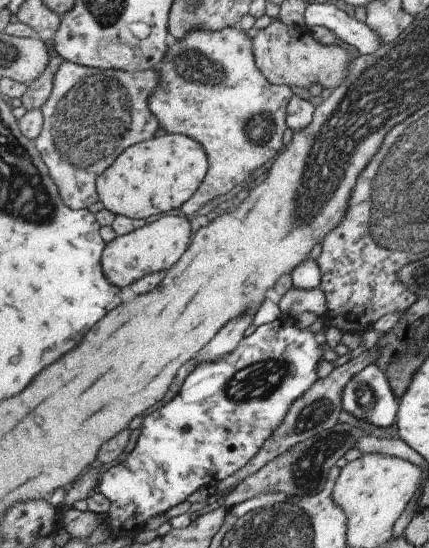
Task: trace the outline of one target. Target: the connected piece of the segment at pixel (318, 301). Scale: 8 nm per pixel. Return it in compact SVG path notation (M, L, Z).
M292 287L275 302L282 316L295 316L301 312L311 312L320 318L328 314L324 296L319 289L299 290Z

